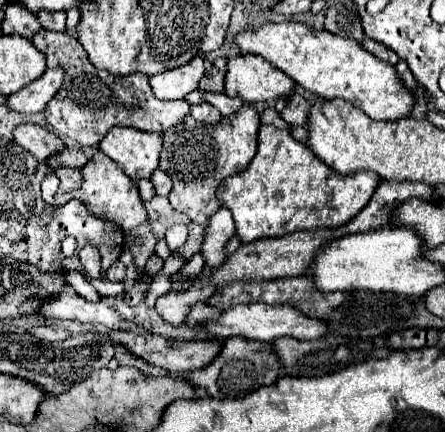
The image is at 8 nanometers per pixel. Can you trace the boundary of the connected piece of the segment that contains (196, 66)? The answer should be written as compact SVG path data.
M194 57L190 63L178 69L170 69L148 77L148 81L156 99L172 101L172 99L184 99L190 91L194 91L202 75L204 75L204 63L200 57Z

